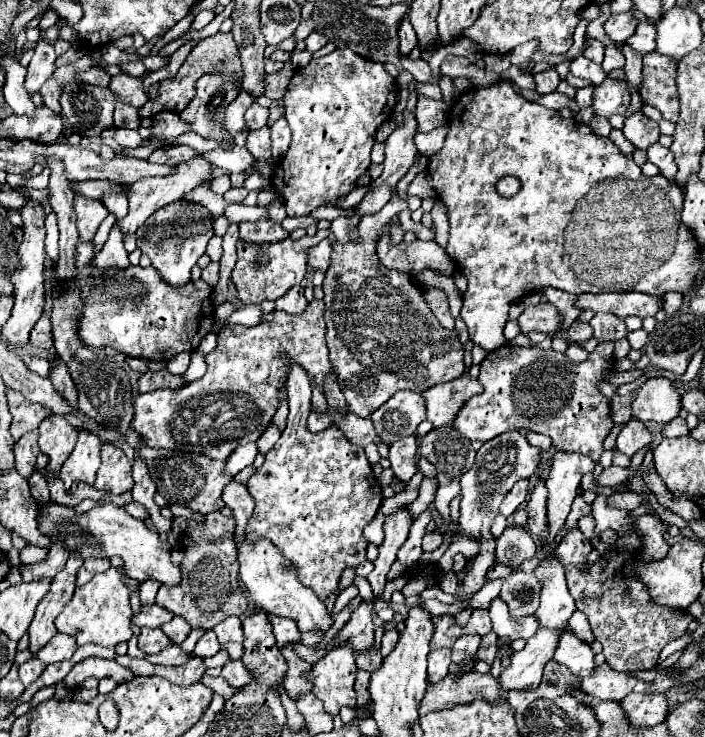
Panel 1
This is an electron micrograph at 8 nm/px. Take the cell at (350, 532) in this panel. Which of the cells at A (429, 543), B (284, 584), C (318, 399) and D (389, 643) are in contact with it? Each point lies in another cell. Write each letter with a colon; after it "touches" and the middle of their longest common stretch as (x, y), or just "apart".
A: apart
B: touches (289, 564)
C: touches (311, 394)
D: apart

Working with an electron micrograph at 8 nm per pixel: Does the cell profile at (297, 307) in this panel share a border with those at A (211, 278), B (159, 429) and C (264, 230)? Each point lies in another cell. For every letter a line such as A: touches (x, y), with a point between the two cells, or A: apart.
A: apart
B: touches (291, 313)
C: apart

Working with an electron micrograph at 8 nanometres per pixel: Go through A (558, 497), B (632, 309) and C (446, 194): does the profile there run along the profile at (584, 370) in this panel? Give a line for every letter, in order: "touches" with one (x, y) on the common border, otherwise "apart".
A: touches (577, 452)
B: apart
C: touches (498, 347)

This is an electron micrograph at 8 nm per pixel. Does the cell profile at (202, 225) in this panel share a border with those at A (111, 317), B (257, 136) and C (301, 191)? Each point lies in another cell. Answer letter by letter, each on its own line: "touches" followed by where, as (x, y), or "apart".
A: touches (165, 281)
B: apart
C: apart

